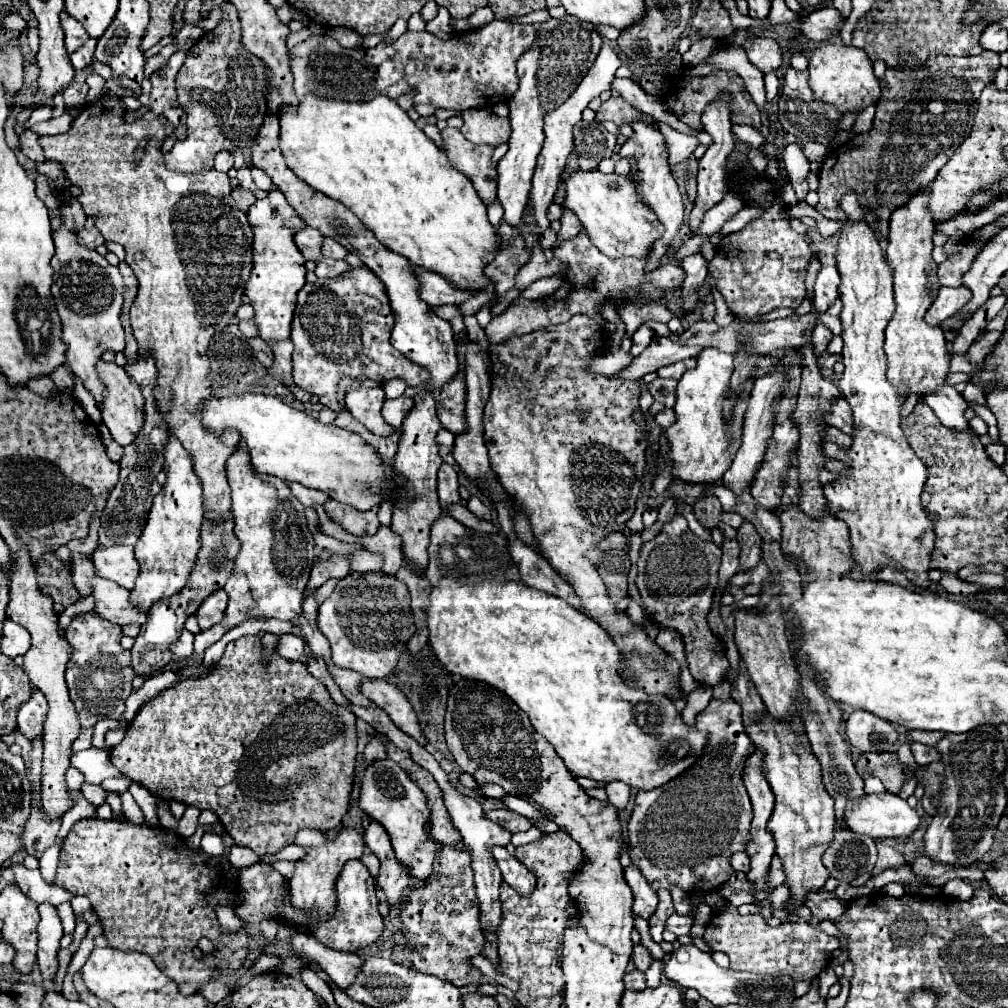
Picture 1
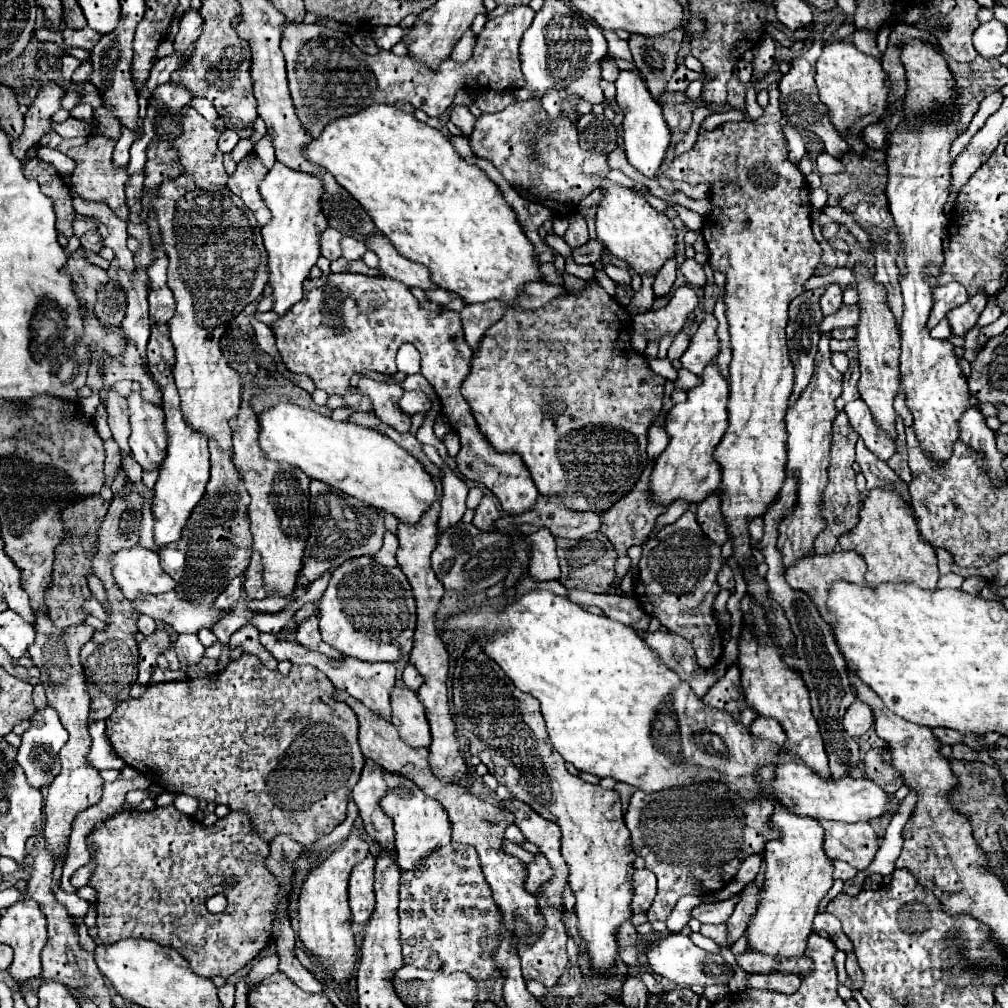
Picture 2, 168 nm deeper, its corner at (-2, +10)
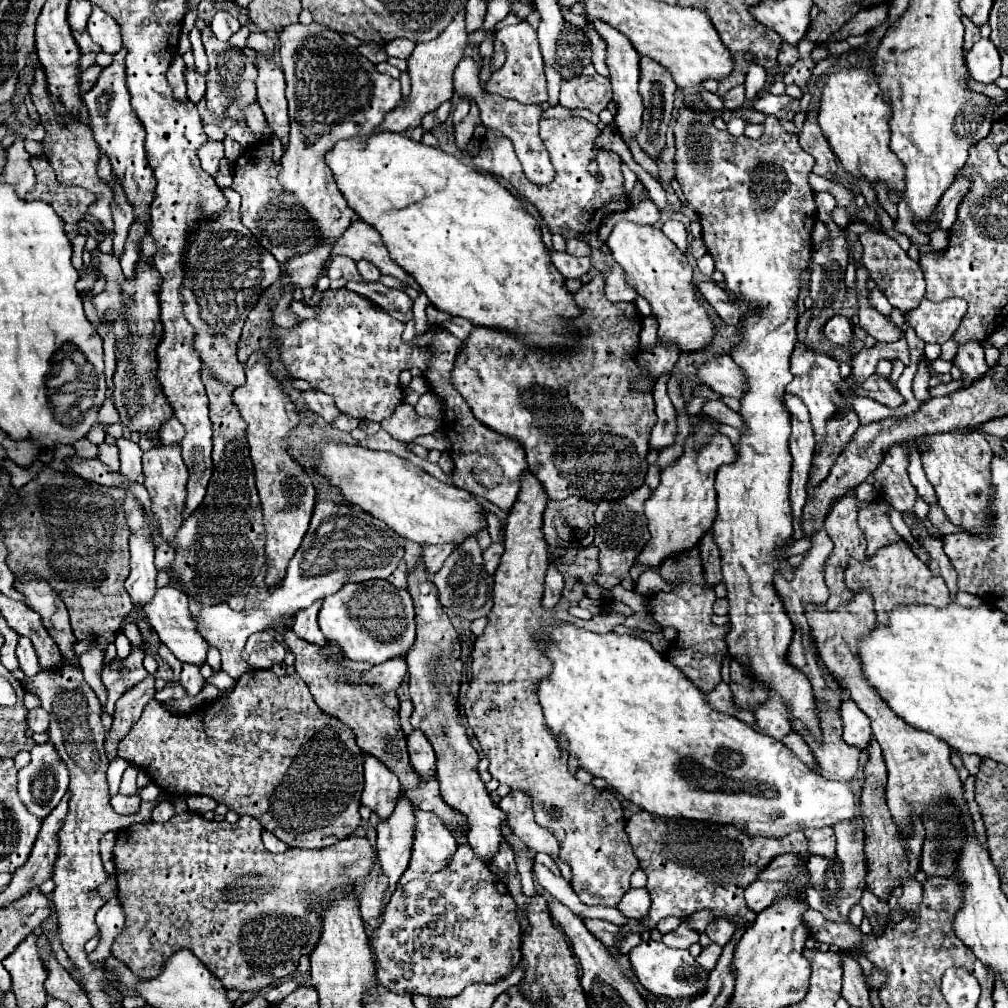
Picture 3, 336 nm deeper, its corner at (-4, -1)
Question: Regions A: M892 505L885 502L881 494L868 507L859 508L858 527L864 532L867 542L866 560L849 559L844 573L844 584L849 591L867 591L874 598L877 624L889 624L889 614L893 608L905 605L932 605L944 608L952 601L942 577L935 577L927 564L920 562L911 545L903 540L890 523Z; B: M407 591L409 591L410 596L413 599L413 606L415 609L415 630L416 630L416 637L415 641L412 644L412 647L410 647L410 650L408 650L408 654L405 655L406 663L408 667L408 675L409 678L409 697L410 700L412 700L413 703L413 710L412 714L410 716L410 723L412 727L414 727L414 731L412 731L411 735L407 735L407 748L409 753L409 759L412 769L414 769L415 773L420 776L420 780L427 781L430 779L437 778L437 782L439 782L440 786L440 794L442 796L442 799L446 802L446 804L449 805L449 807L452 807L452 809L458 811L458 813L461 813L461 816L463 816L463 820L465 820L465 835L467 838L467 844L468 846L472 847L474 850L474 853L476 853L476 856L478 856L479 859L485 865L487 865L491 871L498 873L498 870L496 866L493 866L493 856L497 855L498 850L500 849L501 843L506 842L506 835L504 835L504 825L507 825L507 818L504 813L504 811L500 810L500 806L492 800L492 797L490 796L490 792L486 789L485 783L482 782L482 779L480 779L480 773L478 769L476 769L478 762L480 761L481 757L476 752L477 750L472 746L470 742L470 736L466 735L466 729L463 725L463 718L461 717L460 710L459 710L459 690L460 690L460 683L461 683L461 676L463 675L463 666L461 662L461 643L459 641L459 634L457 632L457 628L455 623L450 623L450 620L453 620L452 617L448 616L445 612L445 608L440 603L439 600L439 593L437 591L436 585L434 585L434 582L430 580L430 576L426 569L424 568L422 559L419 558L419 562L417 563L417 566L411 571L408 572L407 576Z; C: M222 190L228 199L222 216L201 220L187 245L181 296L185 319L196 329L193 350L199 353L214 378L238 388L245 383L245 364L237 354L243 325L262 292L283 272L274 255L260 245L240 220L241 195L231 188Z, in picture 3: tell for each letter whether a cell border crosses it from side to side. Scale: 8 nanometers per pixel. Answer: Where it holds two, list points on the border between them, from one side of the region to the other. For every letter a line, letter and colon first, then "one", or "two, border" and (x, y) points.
A: two, border (902, 540), (899, 539), (886, 544), (868, 557)
B: two, border (414, 729), (417, 728), (422, 733), (433, 749), (436, 767), (435, 775), (437, 777)
C: one

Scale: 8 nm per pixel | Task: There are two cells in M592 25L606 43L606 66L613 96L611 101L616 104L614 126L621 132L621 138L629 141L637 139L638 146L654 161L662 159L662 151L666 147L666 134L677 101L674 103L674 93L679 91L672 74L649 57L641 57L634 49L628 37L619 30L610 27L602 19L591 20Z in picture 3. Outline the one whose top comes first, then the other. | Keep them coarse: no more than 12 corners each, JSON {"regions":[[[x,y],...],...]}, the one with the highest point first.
{"regions":[[[591,20],[606,43],[617,110],[614,126],[629,141],[644,112],[638,92],[641,55],[628,37]],[[641,57],[637,143],[657,162],[675,115],[672,74]]]}

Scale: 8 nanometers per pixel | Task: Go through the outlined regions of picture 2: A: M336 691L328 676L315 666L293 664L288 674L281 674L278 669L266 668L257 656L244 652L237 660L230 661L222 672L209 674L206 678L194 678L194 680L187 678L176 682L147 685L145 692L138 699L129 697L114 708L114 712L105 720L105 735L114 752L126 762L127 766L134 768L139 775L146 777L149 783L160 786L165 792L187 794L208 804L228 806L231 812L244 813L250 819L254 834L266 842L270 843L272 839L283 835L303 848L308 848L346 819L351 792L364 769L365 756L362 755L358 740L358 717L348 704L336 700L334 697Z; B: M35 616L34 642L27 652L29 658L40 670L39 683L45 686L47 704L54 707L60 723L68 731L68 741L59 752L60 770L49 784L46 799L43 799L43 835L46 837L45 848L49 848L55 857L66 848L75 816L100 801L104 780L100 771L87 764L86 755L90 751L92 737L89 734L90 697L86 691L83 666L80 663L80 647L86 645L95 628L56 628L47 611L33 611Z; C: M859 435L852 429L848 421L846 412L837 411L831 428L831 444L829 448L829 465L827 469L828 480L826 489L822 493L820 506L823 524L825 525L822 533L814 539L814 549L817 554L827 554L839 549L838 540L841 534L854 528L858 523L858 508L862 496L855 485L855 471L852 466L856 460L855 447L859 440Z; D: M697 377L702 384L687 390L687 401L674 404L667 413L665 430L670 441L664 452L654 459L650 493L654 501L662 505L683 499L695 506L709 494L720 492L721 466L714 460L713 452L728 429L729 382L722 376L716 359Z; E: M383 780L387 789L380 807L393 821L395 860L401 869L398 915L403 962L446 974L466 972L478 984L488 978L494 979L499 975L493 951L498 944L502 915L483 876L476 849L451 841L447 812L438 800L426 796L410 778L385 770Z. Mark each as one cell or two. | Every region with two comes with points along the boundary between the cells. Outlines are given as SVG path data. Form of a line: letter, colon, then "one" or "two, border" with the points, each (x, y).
A: one
B: one
C: one
D: one
E: two, border (451, 841), (441, 845), (414, 867), (401, 871)

